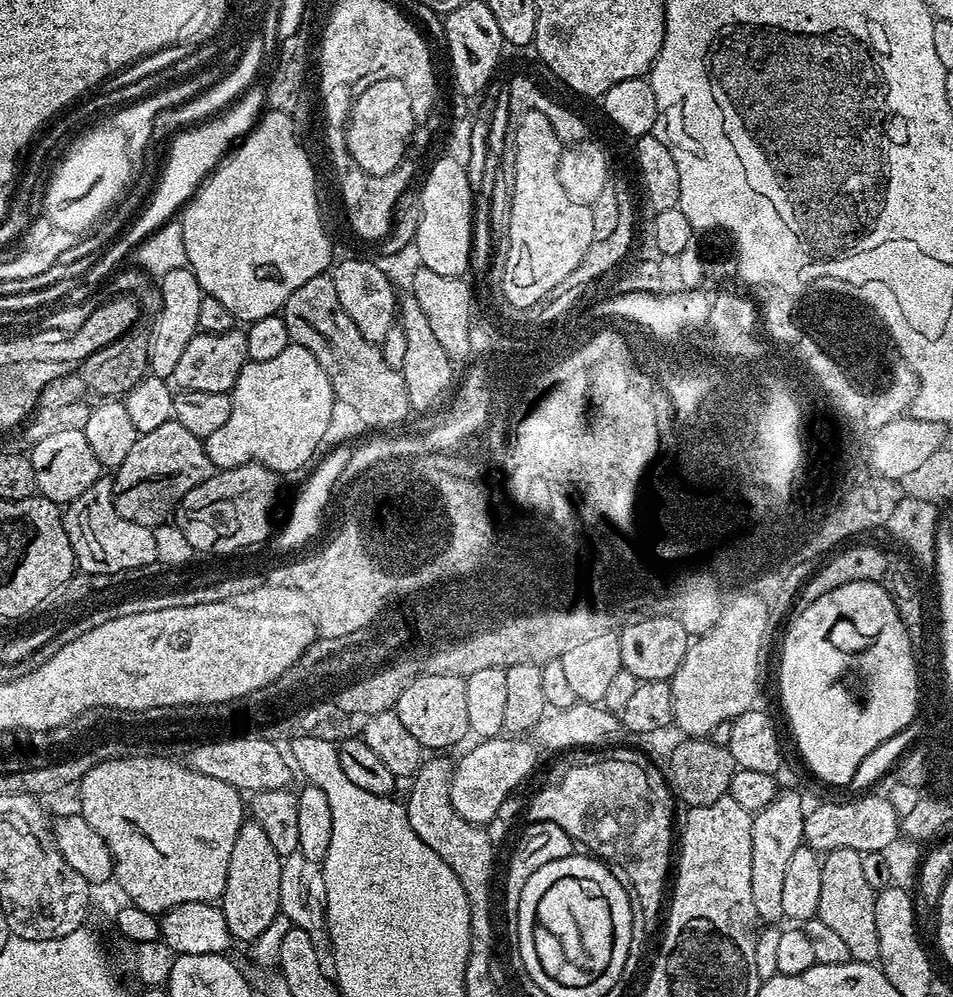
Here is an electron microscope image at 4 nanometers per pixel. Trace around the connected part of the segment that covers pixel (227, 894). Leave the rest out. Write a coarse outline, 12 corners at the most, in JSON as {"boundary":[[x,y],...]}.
{"boundary":[[245,819],[218,907],[233,941],[281,913],[282,858]]}

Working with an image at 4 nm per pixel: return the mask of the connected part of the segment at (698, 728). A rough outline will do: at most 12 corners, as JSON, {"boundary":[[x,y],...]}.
{"boundary":[[725,604],[670,681],[672,719],[707,737],[757,703],[764,605]]}

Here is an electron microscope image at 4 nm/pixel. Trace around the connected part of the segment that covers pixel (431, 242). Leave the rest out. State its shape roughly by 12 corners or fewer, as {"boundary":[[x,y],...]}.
{"boundary":[[436,164],[419,189],[414,252],[463,277],[472,253],[467,167]]}

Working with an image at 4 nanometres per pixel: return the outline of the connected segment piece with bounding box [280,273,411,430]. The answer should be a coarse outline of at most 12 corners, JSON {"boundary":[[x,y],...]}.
{"boundary":[[331,275],[280,315],[333,397],[372,430],[411,413],[403,373],[363,338]]}

